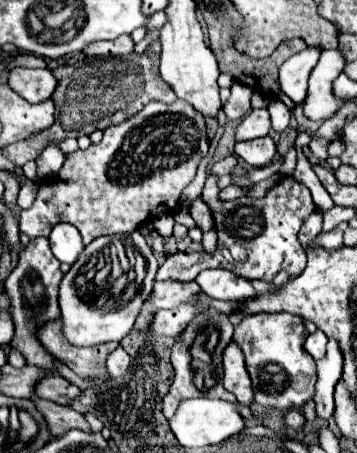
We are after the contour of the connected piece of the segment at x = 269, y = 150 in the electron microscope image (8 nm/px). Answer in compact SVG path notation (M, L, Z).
M266 135L262 139L236 143L234 153L252 167L264 167L264 165L272 163L272 159L278 155L278 149L276 149L274 139L270 135Z

